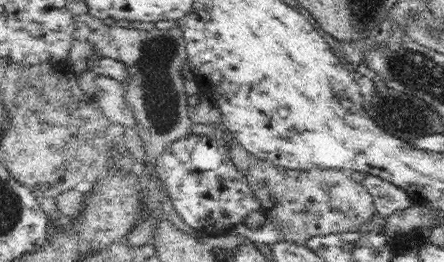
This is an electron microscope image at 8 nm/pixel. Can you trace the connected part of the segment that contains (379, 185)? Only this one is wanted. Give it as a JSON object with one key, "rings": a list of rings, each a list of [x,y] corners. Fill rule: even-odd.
{"rings":[[[371,174],[366,175],[363,185],[373,196],[377,213],[385,218],[394,211],[407,209],[413,204],[405,190],[380,177]]]}

